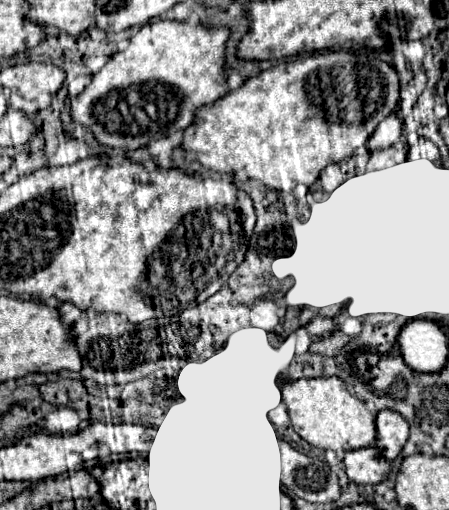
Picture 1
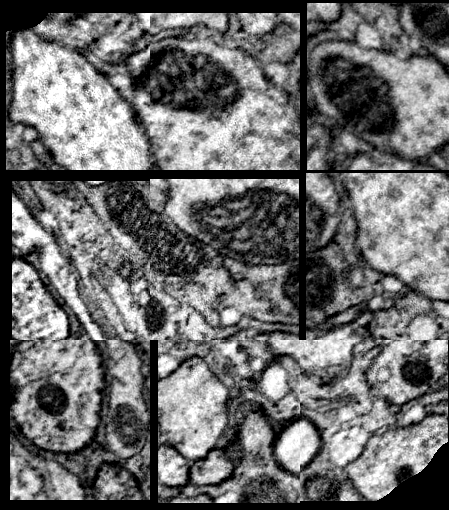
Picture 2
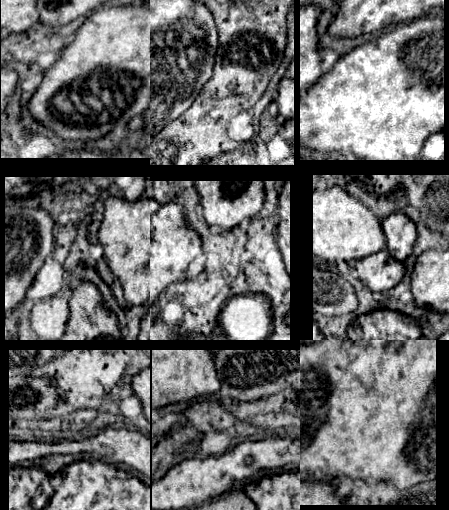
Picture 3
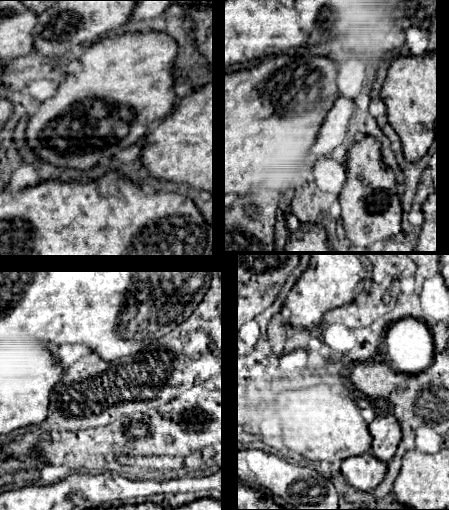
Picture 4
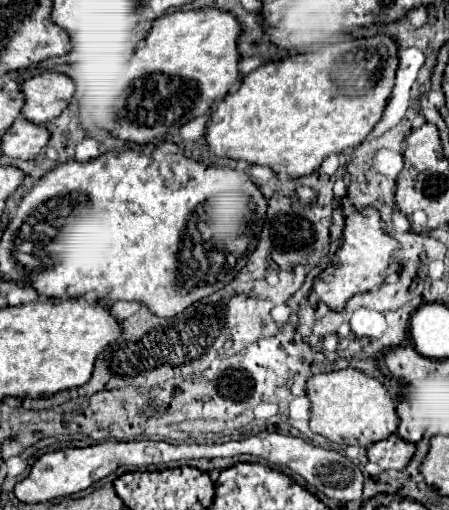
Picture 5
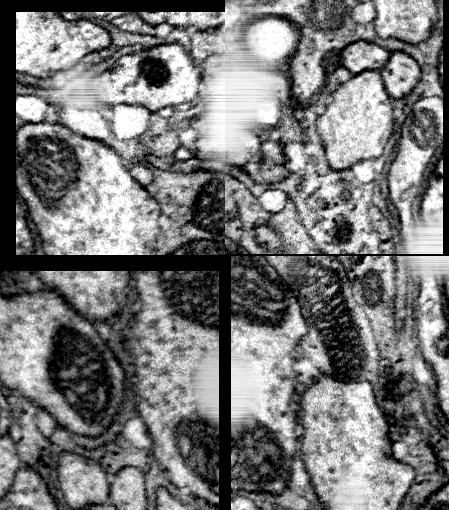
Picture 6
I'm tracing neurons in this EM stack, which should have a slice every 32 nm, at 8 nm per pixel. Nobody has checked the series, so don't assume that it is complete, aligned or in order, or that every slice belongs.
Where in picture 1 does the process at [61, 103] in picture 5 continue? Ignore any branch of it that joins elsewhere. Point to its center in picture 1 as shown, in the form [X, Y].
[32, 86]

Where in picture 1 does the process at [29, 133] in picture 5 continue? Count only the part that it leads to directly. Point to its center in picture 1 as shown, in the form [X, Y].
[17, 128]

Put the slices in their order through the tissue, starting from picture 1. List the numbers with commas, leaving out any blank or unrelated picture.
1, 3, 6, 4, 2, 5

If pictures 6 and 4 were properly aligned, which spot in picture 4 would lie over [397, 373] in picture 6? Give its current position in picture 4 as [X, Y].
[50, 448]

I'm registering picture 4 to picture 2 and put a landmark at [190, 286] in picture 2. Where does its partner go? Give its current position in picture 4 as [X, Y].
[190, 370]

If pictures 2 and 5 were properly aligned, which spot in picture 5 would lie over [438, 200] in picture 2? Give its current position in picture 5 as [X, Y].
[278, 84]

